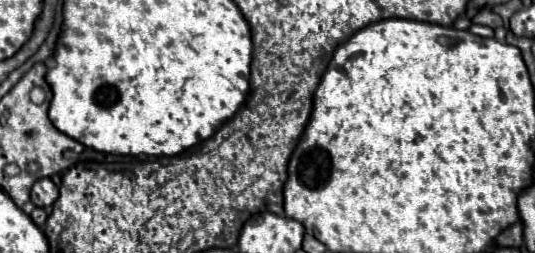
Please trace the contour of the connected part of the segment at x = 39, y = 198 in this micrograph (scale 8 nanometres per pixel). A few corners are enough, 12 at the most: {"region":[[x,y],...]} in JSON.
{"region":[[49,178],[37,180],[31,202],[51,208],[59,190]]}

